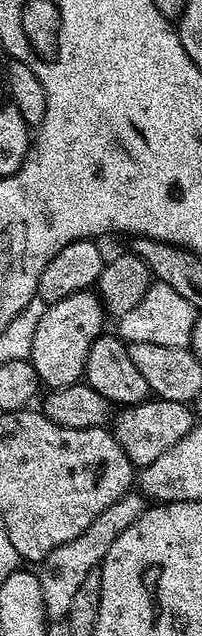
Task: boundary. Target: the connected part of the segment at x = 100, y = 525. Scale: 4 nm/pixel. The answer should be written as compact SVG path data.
M142 494L123 495L117 501L113 501L109 509L103 510L89 524L89 529L85 529L85 533L73 537L73 541L65 541L65 545L57 545L57 549L53 549L53 553L49 553L49 557L45 557L43 562L38 564L37 574L41 581L41 597L45 601L48 620L67 618L69 608L73 606L75 594L85 581L85 577L99 570L105 553L109 553L113 541L117 541L117 537L121 537L121 533L125 533L125 529L129 529L129 525L133 525L133 521L137 521L137 517L141 517L141 513L147 510L148 506L148 500Z

